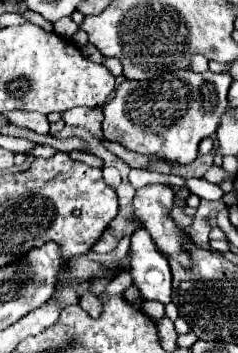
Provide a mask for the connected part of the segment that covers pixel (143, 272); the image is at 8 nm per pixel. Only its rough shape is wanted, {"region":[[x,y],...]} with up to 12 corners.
{"region":[[147,230],[131,234],[129,274],[143,300],[171,302],[171,268]]}

